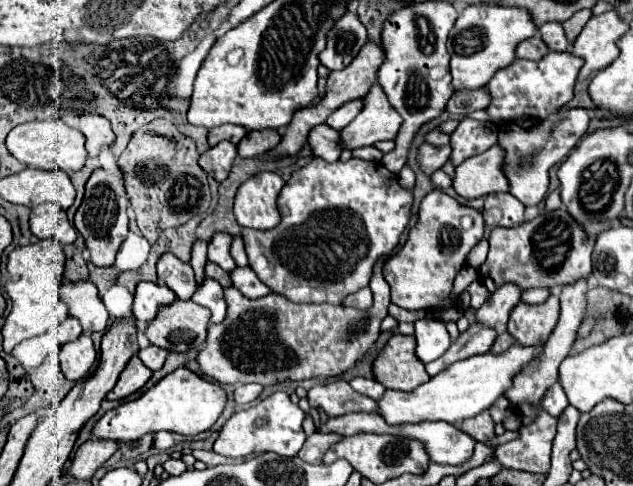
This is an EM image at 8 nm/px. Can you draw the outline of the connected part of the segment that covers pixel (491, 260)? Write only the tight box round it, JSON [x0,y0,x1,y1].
[479,207,595,289]

